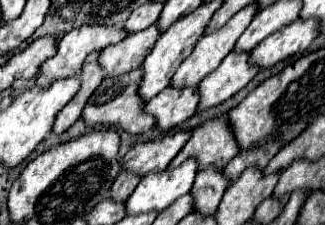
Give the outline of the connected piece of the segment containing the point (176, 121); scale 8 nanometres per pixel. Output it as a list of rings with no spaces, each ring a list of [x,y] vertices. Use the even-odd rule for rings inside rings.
[[[167,87],[157,97],[145,103],[145,111],[155,117],[155,127],[161,135],[169,133],[173,127],[187,121],[197,107],[197,89],[175,89]]]

